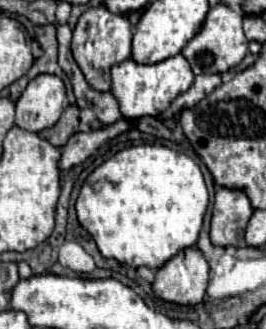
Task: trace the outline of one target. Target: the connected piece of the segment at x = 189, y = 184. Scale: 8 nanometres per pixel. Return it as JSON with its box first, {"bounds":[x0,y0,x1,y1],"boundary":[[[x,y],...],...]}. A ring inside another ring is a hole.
{"bounds":[76,144,208,270],"boundary":[[[138,144],[116,152],[82,184],[76,214],[104,258],[158,270],[176,252],[196,246],[208,208],[208,190],[200,166],[184,152],[160,144]]]}

